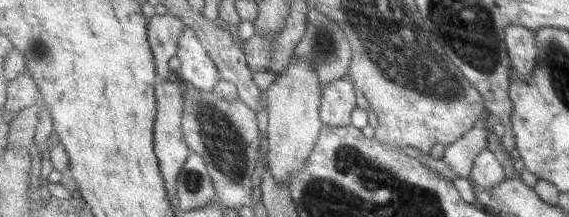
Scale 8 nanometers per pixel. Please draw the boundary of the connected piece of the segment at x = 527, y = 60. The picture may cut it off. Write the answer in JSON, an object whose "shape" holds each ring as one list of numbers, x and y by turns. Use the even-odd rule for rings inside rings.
{"shape":[[511,24,505,28,505,41,511,68,522,80,529,80,538,66,541,52,537,34,520,24]]}

